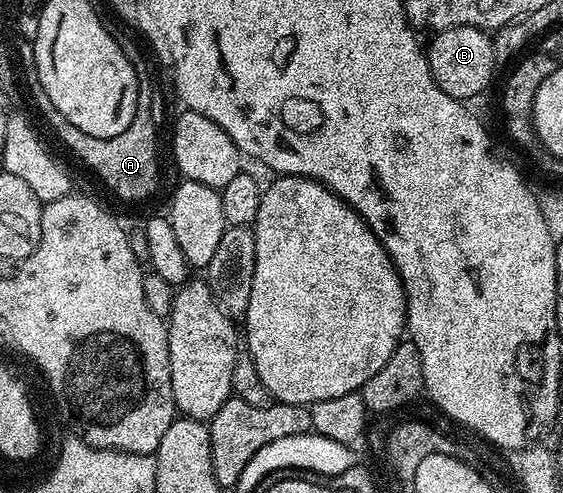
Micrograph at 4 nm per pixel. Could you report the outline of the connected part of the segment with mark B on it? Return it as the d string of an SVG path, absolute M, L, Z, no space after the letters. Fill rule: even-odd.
M452 27L438 31L427 43L427 58L437 87L452 99L470 101L481 95L493 79L493 41L480 27Z

